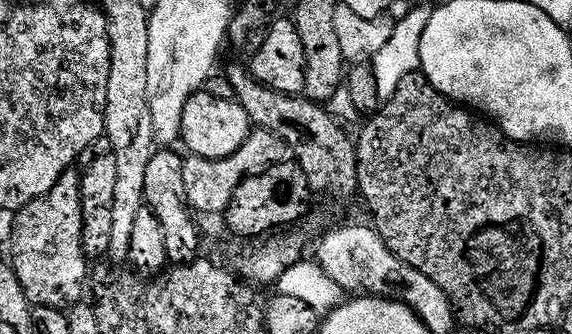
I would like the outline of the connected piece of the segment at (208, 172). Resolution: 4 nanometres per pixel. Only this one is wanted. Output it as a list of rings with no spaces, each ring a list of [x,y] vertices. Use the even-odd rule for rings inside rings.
[[[255,128],[248,132],[245,140],[241,142],[241,146],[237,146],[237,150],[233,154],[223,158],[210,160],[204,156],[188,155],[183,161],[183,177],[185,178],[185,194],[188,205],[196,213],[222,213],[226,209],[233,190],[243,179],[271,164],[288,159],[288,156],[287,144],[264,128]]]

